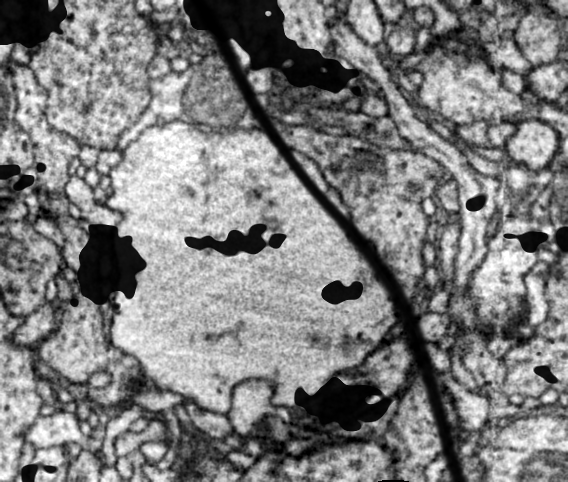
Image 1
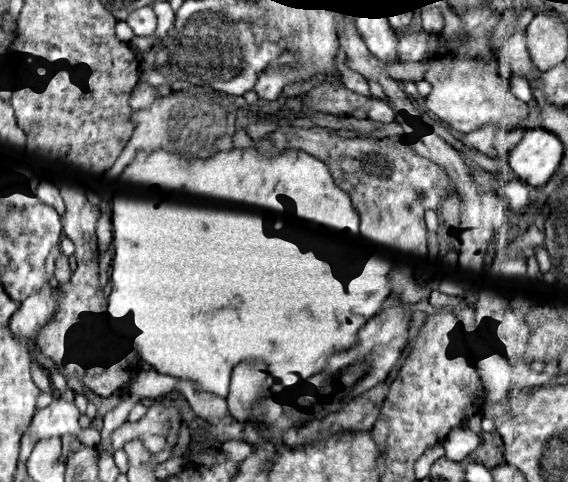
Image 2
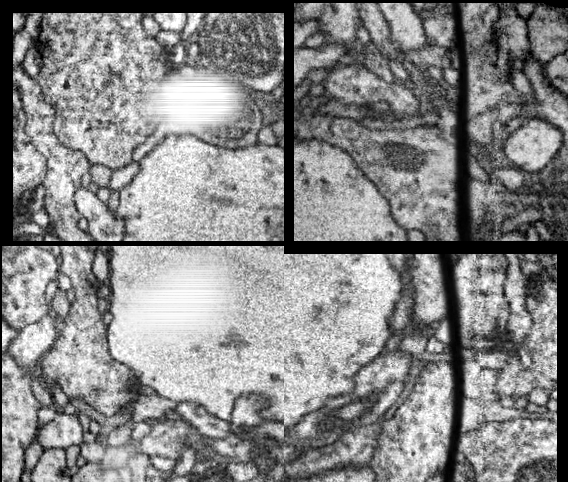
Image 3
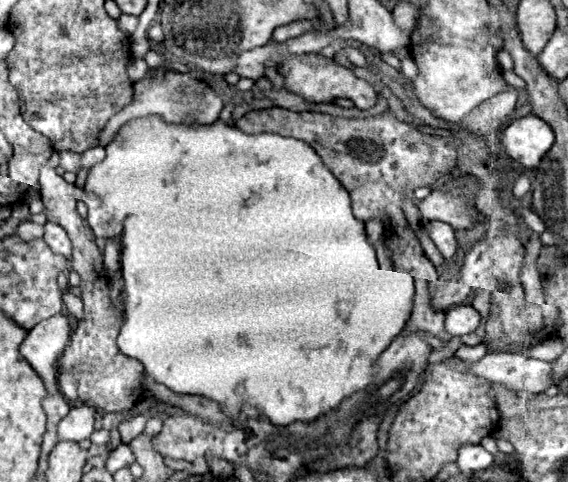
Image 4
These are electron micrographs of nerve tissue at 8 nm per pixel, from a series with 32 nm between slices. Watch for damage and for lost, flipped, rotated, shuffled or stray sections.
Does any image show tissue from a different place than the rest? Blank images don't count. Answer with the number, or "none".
none

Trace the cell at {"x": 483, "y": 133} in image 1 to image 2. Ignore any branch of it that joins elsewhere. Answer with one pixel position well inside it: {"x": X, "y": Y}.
{"x": 482, "y": 140}

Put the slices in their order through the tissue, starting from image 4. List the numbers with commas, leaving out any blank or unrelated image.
4, 3, 2, 1

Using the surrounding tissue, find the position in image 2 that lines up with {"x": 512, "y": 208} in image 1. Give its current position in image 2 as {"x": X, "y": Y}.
{"x": 509, "y": 231}

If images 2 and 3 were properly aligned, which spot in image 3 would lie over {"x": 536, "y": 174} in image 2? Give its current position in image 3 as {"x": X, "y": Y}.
{"x": 532, "y": 161}

